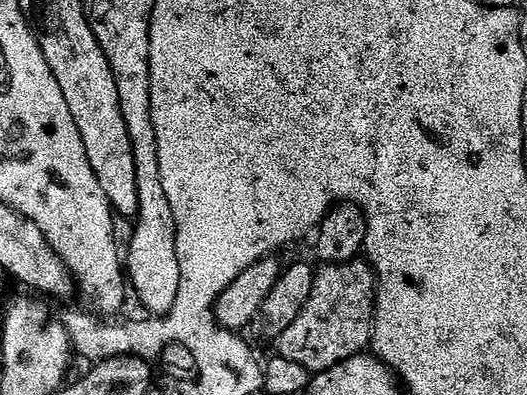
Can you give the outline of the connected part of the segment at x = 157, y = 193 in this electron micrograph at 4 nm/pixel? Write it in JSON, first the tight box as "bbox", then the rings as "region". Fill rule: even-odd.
{"bbox":[124,149,180,315],"region":[[[138,149],[142,157],[142,169],[136,169],[136,191],[138,192],[138,215],[133,222],[134,234],[130,237],[130,250],[124,253],[124,269],[128,274],[128,285],[138,296],[138,301],[150,315],[165,315],[176,303],[176,291],[180,291],[180,263],[176,259],[176,235],[174,216],[164,195],[164,183],[160,183],[158,157],[150,157],[150,149]]]}

